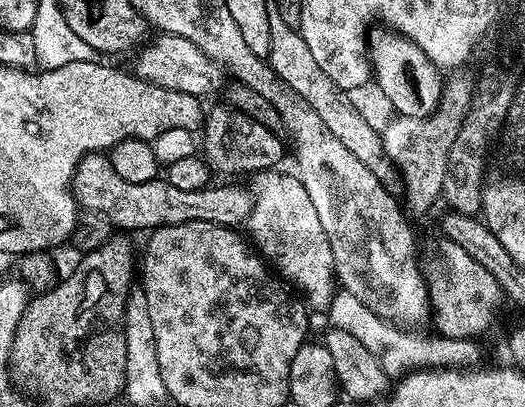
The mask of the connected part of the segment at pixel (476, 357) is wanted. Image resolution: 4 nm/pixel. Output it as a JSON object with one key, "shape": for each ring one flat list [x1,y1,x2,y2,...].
{"shape":[[340,290,332,297,332,304,326,310,331,327,338,330,346,330,348,334,354,334,370,354,379,358,389,373,398,374,403,370,419,370,421,368,454,368,457,366,476,366,481,363,480,348,475,339,463,340,462,338,446,338,439,334,432,336,419,336,419,331,405,330,397,326,391,320,383,320,370,306,366,306,354,294]]}

